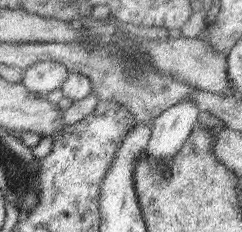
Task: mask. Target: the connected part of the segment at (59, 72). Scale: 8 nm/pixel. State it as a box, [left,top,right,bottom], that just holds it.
[23,60,69,96]

